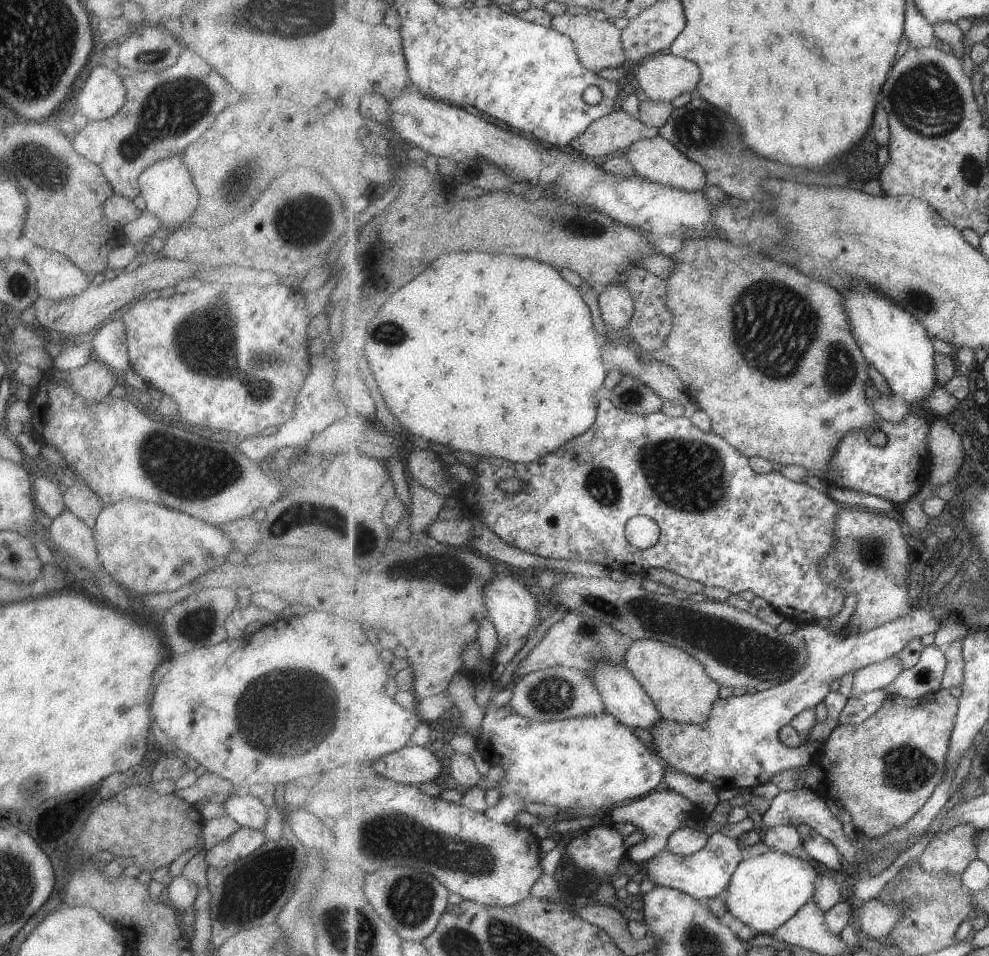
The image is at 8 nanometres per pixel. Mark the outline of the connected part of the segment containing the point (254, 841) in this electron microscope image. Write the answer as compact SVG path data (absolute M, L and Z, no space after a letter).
M240 827L230 838L219 842L206 853L208 867L225 867L227 864L248 856L267 841L263 831Z

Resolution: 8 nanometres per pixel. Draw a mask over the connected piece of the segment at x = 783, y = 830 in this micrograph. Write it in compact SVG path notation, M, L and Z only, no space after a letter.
M782 825L772 827L763 838L764 843L771 850L777 850L784 854L796 855L806 859L805 838L798 827L794 825Z

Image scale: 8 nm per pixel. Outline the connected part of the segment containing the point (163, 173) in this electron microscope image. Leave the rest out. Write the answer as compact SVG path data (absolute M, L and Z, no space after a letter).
M180 155L162 159L150 166L140 174L138 182L147 203L147 211L159 218L162 227L174 230L191 222L199 205L199 192Z

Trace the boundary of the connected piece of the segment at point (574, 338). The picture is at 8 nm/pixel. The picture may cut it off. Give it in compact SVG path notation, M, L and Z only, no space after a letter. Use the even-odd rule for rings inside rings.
M491 250L452 251L434 261L422 276L412 280L384 304L380 316L372 320L370 334L363 334L353 361L363 398L379 399L385 403L408 433L420 436L429 443L444 444L453 450L471 452L482 458L504 458L517 463L538 461L587 433L599 416L599 406L605 395L604 384L610 371L603 359L592 310L584 302L578 287L572 286L551 264L516 255L494 255Z

